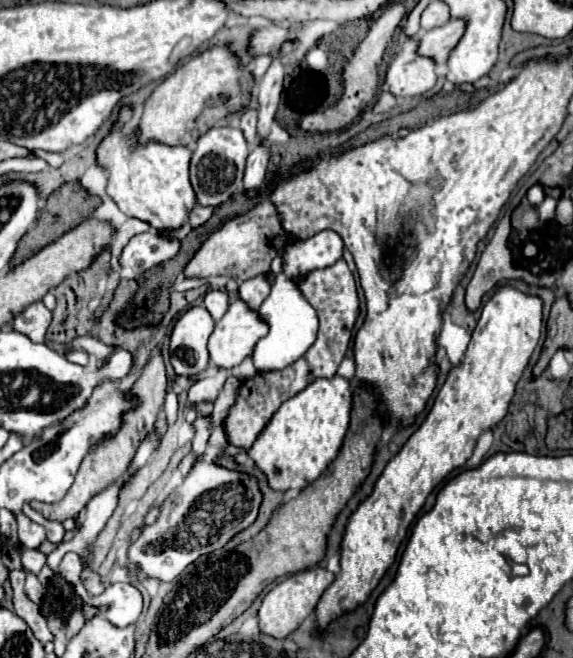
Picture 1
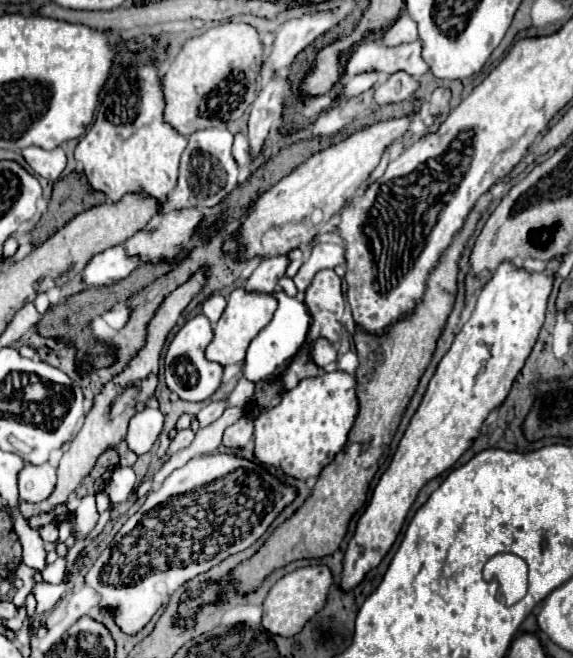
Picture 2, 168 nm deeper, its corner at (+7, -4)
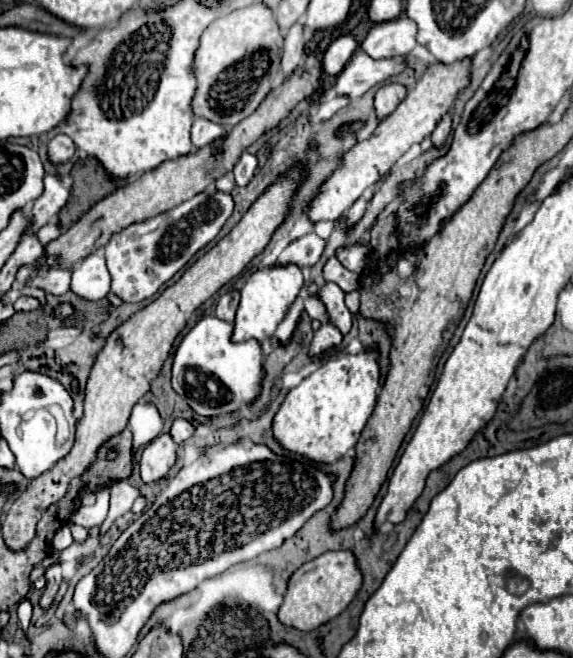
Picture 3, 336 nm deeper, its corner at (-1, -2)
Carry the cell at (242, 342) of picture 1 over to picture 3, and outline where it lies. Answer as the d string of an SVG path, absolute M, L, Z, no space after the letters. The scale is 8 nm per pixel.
M285 266L285 268L261 268L257 270L243 286L241 290L241 304L233 322L233 342L245 342L255 338L257 342L265 342L273 336L277 324L285 318L285 312L297 298L299 290L305 286L303 272L297 266Z

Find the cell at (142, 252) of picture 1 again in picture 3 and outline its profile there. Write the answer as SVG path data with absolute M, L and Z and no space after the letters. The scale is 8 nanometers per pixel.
M103 252L89 254L73 268L71 290L87 300L103 300L109 294L111 276Z

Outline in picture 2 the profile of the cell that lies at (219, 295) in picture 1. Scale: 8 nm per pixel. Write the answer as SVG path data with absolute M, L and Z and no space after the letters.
M213 294L213 296L209 296L209 298L203 302L203 314L205 314L205 316L211 320L211 324L215 326L217 320L221 318L225 306L227 306L227 300L225 300L221 294Z

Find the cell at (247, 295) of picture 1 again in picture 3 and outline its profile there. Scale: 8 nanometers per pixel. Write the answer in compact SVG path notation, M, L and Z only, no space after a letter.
M305 234L297 240L293 240L277 258L275 266L285 266L285 264L301 264L301 268L313 266L325 248L325 240L319 238L317 234Z

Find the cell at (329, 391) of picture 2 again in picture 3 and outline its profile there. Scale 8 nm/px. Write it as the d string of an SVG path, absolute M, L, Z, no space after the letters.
M367 350L365 354L347 354L329 360L285 396L273 418L273 436L289 452L301 454L319 464L333 464L357 444L361 430L375 408L377 388L379 366L375 352Z

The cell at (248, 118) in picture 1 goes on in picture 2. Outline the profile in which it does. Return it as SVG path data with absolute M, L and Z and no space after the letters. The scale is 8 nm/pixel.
M235 134L235 142L233 142L233 158L235 162L243 168L249 164L251 156L249 156L249 142L243 134Z

